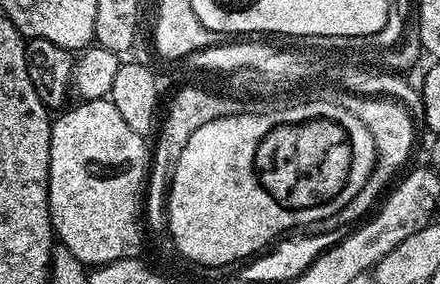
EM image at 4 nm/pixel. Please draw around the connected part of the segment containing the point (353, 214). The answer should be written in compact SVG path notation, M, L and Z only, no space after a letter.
M330 88L320 90L320 92L322 92L324 100L328 100L332 104L340 104L342 108L352 112L358 120L365 124L372 134L375 164L372 174L368 176L368 180L364 184L364 188L360 188L360 192L356 192L356 196L352 196L352 200L347 206L340 208L340 212L328 216L323 222L308 224L304 228L307 235L328 234L334 229L340 228L341 225L351 225L365 219L379 205L383 194L395 181L397 174L404 168L402 166L409 160L410 154L414 150L414 129L416 129L410 111L406 109L404 104L395 99L360 96L350 93L350 91L342 91L341 94L336 94L336 90L330 90Z

